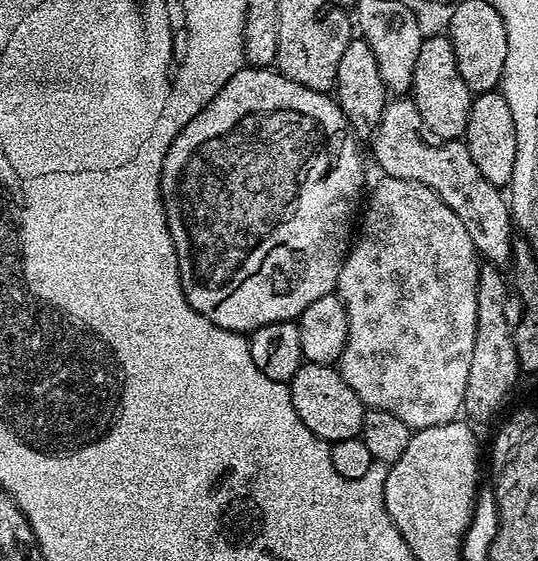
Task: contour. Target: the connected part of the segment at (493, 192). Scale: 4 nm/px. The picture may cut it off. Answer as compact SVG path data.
M387 100L386 110L382 112L378 128L372 134L374 157L383 169L381 172L387 177L424 183L424 187L431 189L441 201L452 207L452 211L456 211L456 215L464 218L474 246L478 248L479 258L505 270L514 256L516 240L509 200L501 188L482 176L472 161L465 140L435 143L424 136L421 123L413 100Z

